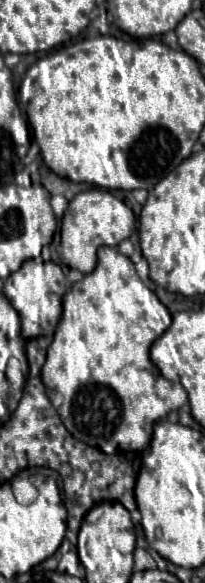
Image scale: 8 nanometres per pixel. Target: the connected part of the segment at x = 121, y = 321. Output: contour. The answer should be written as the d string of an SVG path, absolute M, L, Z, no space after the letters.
M100 246L96 270L74 282L64 296L60 326L56 328L52 340L52 352L48 348L46 364L42 366L46 394L76 440L96 446L106 454L144 450L152 438L154 424L188 400L182 384L164 380L150 360L152 342L164 334L170 322L168 308L138 278L130 258L120 254L116 248Z

